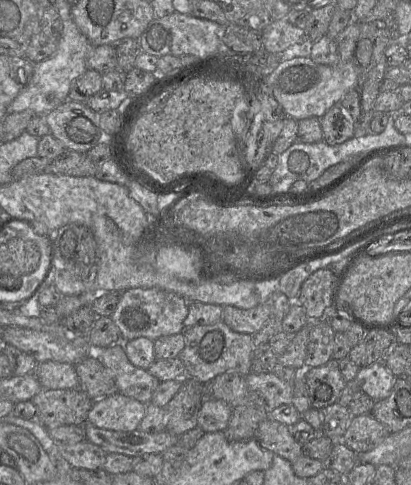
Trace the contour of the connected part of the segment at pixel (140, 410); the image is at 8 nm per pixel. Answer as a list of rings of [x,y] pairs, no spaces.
[[[119,392],[94,400],[87,422],[112,431],[134,431],[145,416],[146,405]]]

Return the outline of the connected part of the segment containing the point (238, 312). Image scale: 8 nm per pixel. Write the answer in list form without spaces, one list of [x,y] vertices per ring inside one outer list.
[[[267,301],[260,302],[251,309],[235,306],[223,306],[222,322],[238,333],[253,335],[257,333],[270,317],[270,305]]]

